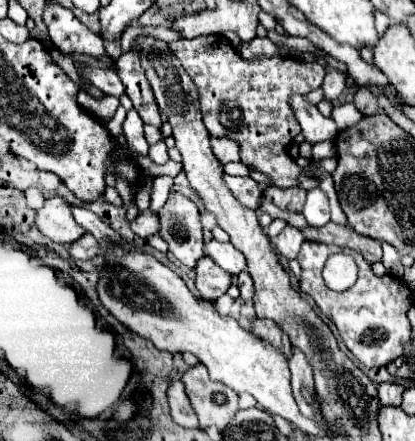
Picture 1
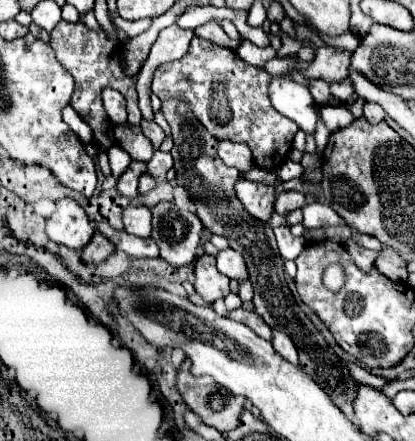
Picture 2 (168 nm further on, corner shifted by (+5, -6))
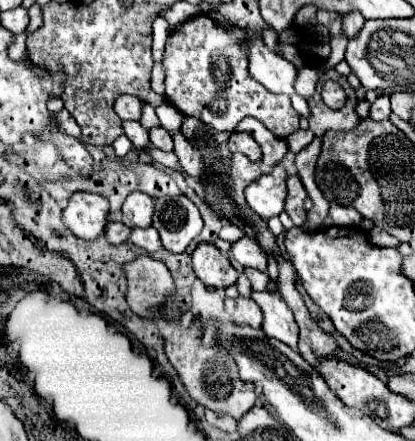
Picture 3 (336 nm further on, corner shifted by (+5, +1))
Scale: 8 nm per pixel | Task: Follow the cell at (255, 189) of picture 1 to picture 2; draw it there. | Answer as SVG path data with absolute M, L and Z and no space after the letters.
M237 180L235 194L243 208L257 220L267 222L273 214L273 200L275 200L275 188L257 184L251 180Z

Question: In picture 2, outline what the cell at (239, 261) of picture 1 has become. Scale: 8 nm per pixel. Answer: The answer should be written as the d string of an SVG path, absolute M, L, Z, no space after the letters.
M231 248L217 254L217 270L233 280L247 278L247 268L245 268L243 256Z

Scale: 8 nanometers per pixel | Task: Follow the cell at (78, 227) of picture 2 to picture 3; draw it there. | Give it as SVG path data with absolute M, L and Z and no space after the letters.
M77 191L63 211L65 225L81 239L97 239L109 223L109 201L101 195Z

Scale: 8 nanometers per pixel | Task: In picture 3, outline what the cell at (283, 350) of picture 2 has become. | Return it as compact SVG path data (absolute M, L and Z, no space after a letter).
M251 291L251 299L261 307L263 311L263 325L261 329L289 347L297 345L299 327L293 319L291 309L285 305L283 297L277 291Z

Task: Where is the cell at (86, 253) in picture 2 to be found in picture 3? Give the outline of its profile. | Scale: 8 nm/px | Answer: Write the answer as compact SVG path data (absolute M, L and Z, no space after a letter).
M109 223L107 229L105 229L105 239L109 243L113 243L113 245L119 245L119 243L127 241L127 237L129 237L131 231L133 229L127 227L127 225L123 225L123 223Z

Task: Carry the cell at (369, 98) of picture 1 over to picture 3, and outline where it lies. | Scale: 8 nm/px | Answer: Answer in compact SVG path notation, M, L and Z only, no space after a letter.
M383 95L379 97L373 105L371 105L371 111L369 111L369 117L375 119L375 121L383 121L391 115L391 109L389 109L389 97Z

